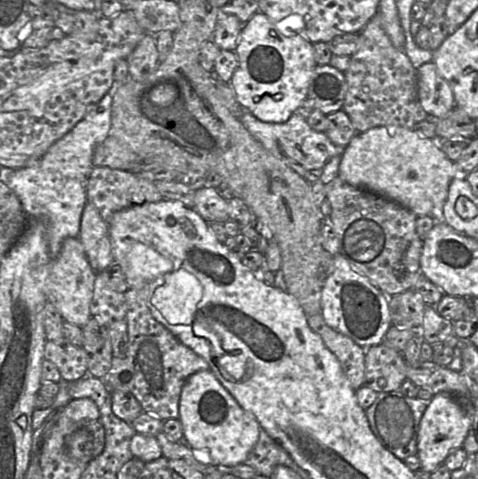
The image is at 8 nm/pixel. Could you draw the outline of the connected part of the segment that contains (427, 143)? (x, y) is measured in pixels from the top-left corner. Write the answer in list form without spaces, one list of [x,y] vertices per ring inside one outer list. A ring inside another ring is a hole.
[[[377,126],[372,129],[368,129],[367,131],[364,132],[358,132],[351,139],[350,143],[344,150],[342,160],[339,165],[338,176],[351,186],[370,191],[383,198],[394,201],[419,217],[430,216],[430,213],[434,207],[443,208],[444,202],[448,195],[449,185],[455,177],[458,177],[458,168],[456,163],[451,161],[442,151],[438,140],[432,140],[426,138],[425,136],[421,136],[418,133],[416,133],[413,129],[409,129],[404,126]]]

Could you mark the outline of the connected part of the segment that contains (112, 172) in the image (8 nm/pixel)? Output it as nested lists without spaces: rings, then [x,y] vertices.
[[[94,167],[87,185],[87,201],[95,205],[107,223],[120,210],[163,199],[154,181],[130,171]]]

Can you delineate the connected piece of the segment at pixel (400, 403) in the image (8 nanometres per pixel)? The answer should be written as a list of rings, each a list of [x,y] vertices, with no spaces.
[[[400,389],[379,392],[375,402],[365,409],[370,428],[378,441],[398,459],[405,460],[417,454],[419,426],[424,412],[431,401],[410,398]]]

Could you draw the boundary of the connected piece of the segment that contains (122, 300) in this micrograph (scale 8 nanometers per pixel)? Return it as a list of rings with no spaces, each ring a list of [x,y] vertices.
[[[104,272],[97,273],[94,283],[90,313],[100,324],[109,324],[126,319],[127,303],[124,293],[111,289]]]

